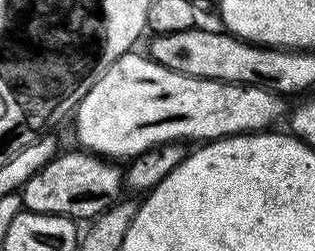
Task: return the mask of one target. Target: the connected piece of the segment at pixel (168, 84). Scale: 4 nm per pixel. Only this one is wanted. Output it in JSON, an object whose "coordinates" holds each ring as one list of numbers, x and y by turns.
{"coordinates":[[129,52,114,60,114,64,106,68,104,75,90,88,90,92,86,92,86,96,76,105,74,111,76,138,80,141,77,143,105,160,133,160,159,146,183,143,185,140,191,140,190,138,193,138,193,143,203,144,230,134,266,130,273,127,270,125,284,112,287,113,287,101,263,86,191,78,152,61,143,53,136,53]]}

